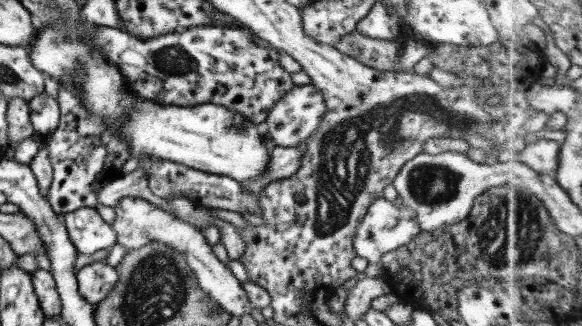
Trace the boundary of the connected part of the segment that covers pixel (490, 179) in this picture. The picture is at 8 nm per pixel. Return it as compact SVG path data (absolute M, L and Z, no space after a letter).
M444 151L437 155L422 152L402 166L391 184L402 197L403 205L416 211L414 219L418 226L432 231L466 219L476 197L489 187L509 184L510 179L518 183L526 171L530 171L530 166L522 161L488 166L470 160L461 152Z

